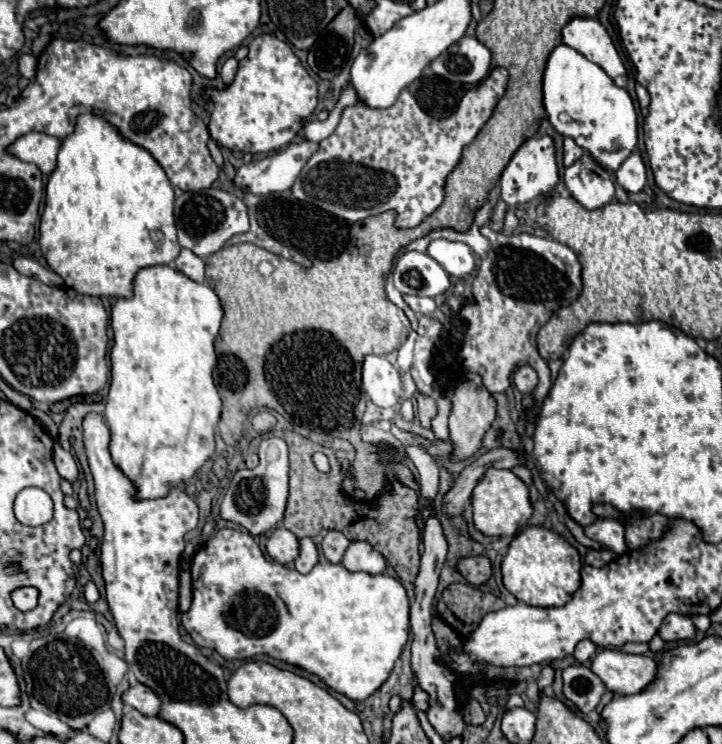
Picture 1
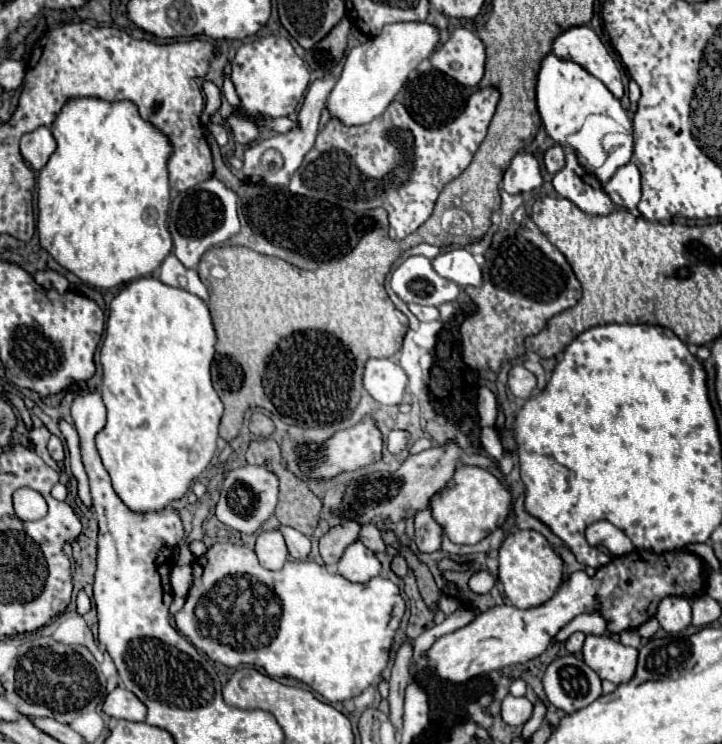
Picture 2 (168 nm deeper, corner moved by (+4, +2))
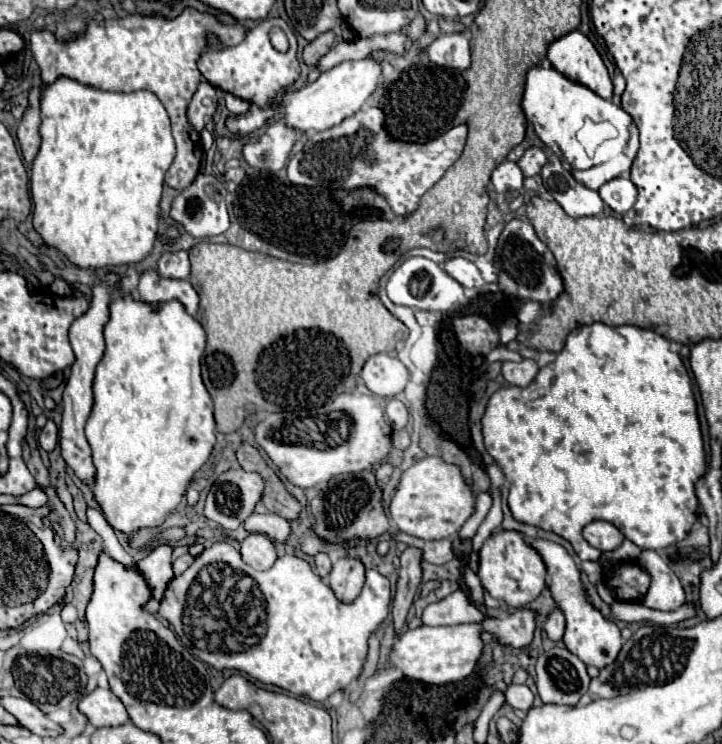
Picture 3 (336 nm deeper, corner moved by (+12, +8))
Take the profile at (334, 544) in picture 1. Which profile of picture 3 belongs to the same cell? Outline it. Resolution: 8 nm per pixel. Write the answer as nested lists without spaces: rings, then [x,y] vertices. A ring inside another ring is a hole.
[[[318,553],[314,559],[316,559],[316,571],[318,571],[318,575],[320,575],[322,579],[326,579],[326,575],[330,573],[330,567],[332,567],[330,557],[328,557],[326,553]]]

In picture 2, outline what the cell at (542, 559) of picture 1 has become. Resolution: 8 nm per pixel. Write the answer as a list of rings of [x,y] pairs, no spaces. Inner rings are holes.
[[[516,531],[508,535],[498,555],[498,579],[502,581],[506,599],[518,607],[538,607],[552,599],[562,583],[562,559],[552,551],[550,543],[538,531]]]

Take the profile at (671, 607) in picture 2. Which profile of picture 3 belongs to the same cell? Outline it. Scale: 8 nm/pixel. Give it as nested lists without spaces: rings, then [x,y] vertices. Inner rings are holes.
[[[644,551],[640,555],[640,565],[652,577],[650,589],[642,603],[658,611],[676,611],[686,601],[686,595],[668,561],[654,551]]]

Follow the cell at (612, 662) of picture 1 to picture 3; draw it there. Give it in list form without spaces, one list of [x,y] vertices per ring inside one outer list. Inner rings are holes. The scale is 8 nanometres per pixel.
[[[534,541],[532,547],[542,555],[548,575],[550,575],[550,591],[556,603],[560,605],[564,617],[566,617],[566,633],[564,633],[564,645],[570,653],[580,657],[586,665],[594,665],[598,669],[608,667],[610,663],[616,661],[620,649],[622,649],[622,637],[620,629],[612,619],[606,619],[600,611],[596,611],[588,599],[584,597],[582,591],[582,581],[580,581],[580,569],[572,561],[572,557],[566,553],[566,549],[558,543],[550,541]]]

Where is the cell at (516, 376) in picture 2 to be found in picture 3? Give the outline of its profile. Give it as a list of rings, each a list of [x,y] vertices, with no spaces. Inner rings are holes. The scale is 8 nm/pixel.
[[[524,359],[520,363],[504,361],[502,363],[502,377],[516,387],[526,387],[538,373],[538,365],[532,359]]]

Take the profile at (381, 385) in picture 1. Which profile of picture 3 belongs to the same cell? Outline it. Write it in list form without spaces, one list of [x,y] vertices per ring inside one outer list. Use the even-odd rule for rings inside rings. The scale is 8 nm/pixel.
[[[378,353],[364,363],[360,377],[374,395],[394,397],[402,393],[404,385],[408,383],[408,369],[396,357]]]

